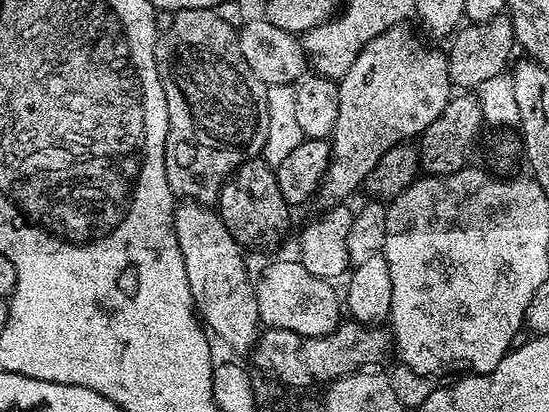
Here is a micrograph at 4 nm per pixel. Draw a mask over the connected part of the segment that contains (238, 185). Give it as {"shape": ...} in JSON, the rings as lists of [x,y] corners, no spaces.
{"shape":[[[258,158],[246,160],[233,171],[217,195],[215,211],[221,217],[223,226],[231,230],[231,238],[235,238],[242,249],[250,250],[249,248],[269,248],[284,238],[285,231],[289,228],[291,205],[279,190],[274,165]]]}

